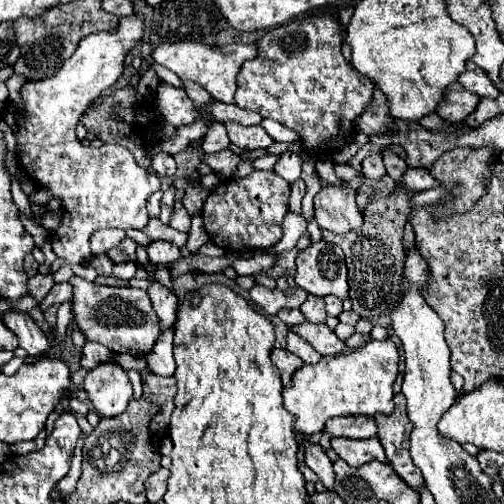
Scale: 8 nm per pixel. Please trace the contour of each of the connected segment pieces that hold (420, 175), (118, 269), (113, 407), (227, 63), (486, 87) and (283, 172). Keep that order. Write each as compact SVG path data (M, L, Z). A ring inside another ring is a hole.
M408 168L400 180L400 186L406 188L408 192L420 192L420 190L436 188L438 184L426 168Z
M120 262L120 264L116 264L116 266L114 266L112 276L120 278L120 280L130 280L130 278L134 278L136 268L138 268L138 266L136 266L136 262Z
M98 364L86 376L84 390L94 412L108 418L124 412L132 398L132 382L118 364Z
M164 42L154 50L152 58L158 64L172 70L182 80L192 80L204 86L214 100L220 100L224 104L234 104L234 92L238 88L236 78L240 74L240 68L246 60L256 58L256 54L258 54L256 44L232 44L232 46L218 48L218 46L200 44L200 42L174 42L174 44Z
M472 60L466 62L466 70L462 72L462 76L458 78L458 82L472 94L478 94L478 96L488 96L488 98L494 98L498 96L500 92L496 90L496 86L492 84L492 80L486 76L484 70L480 70Z
M284 152L282 158L278 160L278 164L274 166L274 170L284 178L288 180L290 184L296 182L300 178L300 172L302 172L302 162L300 162L300 154L292 154L292 152Z

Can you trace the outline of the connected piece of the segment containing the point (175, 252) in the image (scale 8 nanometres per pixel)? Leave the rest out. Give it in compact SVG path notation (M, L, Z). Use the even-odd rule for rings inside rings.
M156 240L148 246L148 256L150 256L152 266L170 266L170 262L180 258L180 250L172 242Z

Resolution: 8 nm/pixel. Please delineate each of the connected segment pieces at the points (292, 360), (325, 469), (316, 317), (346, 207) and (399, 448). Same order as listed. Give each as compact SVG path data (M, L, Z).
M272 350L272 362L276 364L284 386L290 386L290 384L292 384L294 372L302 366L302 360L296 358L294 354L286 352L286 350Z
M304 436L302 438L302 444L300 444L302 452L304 452L304 458L306 458L306 466L312 468L316 472L316 476L320 478L320 482L332 490L332 484L334 484L334 470L332 470L332 462L330 458L324 454L324 450L320 448L320 444L314 444L310 440L310 436Z
M308 296L306 302L300 306L302 314L306 316L308 322L316 322L316 324L324 324L326 322L326 310L324 310L324 300L318 296Z
M344 182L344 186L326 186L314 198L316 222L320 228L336 234L346 234L362 226L362 212L356 206L356 190Z
M404 394L394 396L394 412L390 416L376 414L376 426L378 426L378 440L386 450L390 466L398 472L398 476L416 492L424 486L424 478L420 476L420 470L412 464L412 458L408 454L408 436L412 432L412 422L406 414Z

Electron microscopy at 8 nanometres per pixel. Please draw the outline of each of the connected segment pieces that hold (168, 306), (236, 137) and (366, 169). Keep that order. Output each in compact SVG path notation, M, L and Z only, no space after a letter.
M148 276L148 296L152 300L152 306L160 318L160 330L166 332L174 322L176 322L176 308L178 308L178 298L170 286L164 286L162 282L154 280Z
M224 122L228 130L228 138L232 144L248 150L268 148L274 144L274 138L262 126L242 126L238 122Z
M370 154L362 160L362 172L366 178L382 178L386 174L386 168L382 164L380 154Z

